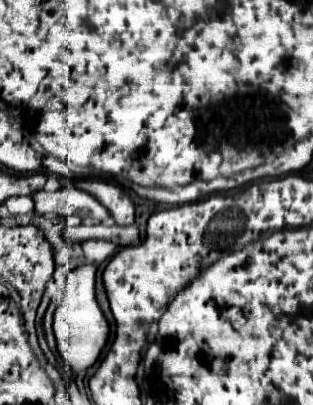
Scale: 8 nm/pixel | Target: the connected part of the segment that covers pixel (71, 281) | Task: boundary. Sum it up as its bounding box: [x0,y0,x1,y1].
[53,264,109,374]

